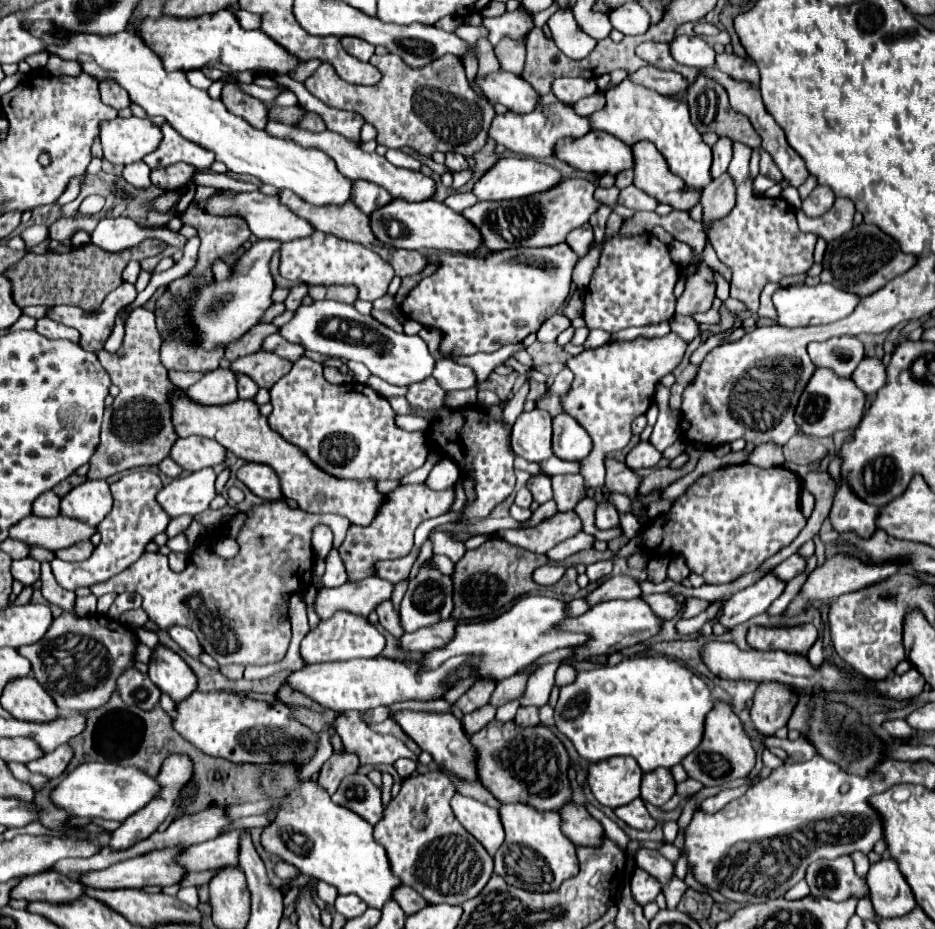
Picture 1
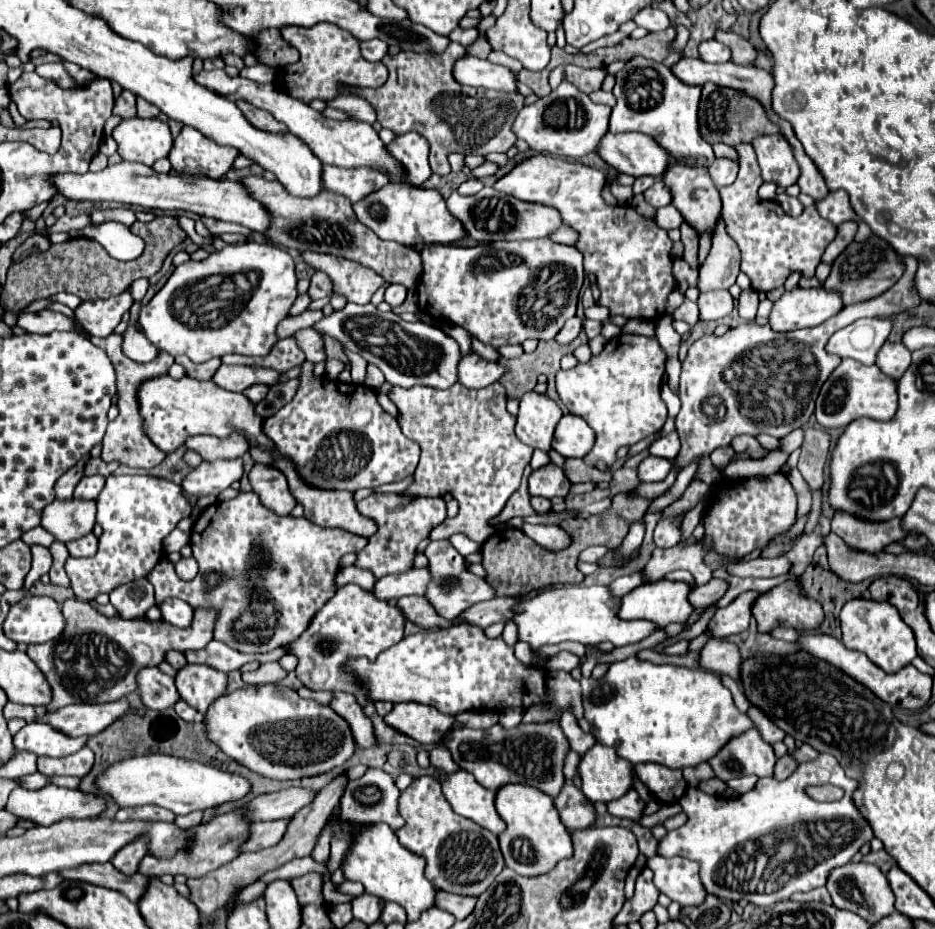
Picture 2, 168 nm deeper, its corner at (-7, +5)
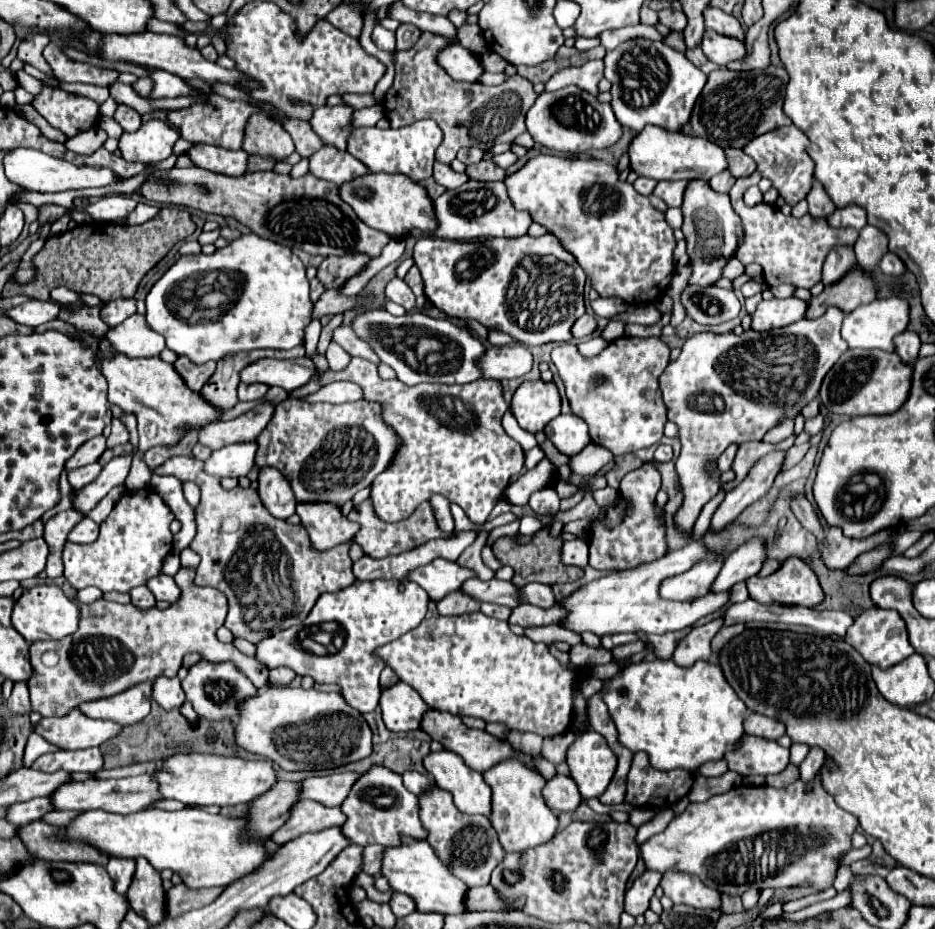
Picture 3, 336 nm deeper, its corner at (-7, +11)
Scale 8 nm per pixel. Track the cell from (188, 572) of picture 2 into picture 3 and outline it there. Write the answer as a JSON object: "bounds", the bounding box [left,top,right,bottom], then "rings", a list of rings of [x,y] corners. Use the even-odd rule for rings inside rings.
{"bounds":[27,569,269,717],"rings":[[[179,569],[175,579],[181,597],[167,609],[139,609],[133,603],[119,605],[105,599],[93,605],[75,601],[81,611],[77,633],[63,641],[37,641],[29,649],[33,667],[33,675],[27,681],[31,711],[41,713],[41,717],[63,717],[81,703],[117,695],[157,677],[175,677],[183,657],[193,651],[211,663],[233,661],[255,687],[265,687],[269,669],[259,665],[255,657],[241,653],[235,645],[225,645],[215,637],[227,615],[227,597],[219,589],[195,585],[195,569]]]}

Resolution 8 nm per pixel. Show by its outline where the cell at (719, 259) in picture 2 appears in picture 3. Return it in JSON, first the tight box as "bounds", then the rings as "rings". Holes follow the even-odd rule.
{"bounds":[723,259,745,279],"rings":[[[731,259],[731,261],[727,263],[727,269],[725,269],[723,277],[727,277],[727,279],[737,279],[737,277],[741,277],[743,273],[745,273],[743,263],[741,263],[741,261],[737,261],[737,259]]]}

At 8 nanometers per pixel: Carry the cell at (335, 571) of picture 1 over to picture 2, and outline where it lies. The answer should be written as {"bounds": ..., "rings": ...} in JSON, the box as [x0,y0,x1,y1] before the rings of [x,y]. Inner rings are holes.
{"bounds":[289,583,405,705],"rings":[[[349,583],[341,587],[313,617],[309,629],[289,645],[289,651],[299,657],[297,677],[309,689],[331,689],[331,691],[347,691],[355,693],[359,705],[367,705],[363,699],[363,691],[355,687],[355,679],[341,669],[343,661],[349,657],[371,657],[379,655],[381,651],[389,649],[391,645],[403,639],[403,625],[405,619],[397,607],[389,605],[387,601],[375,599],[371,593],[363,591],[359,585]]]}

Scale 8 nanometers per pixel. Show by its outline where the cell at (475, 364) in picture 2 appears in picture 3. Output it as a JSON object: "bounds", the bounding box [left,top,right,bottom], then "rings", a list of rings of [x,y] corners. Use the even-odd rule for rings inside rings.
{"bounds":[483,343,533,379],"rings":[[[511,343],[503,347],[489,347],[483,355],[483,375],[487,379],[515,379],[523,377],[533,367],[533,355],[521,343]]]}

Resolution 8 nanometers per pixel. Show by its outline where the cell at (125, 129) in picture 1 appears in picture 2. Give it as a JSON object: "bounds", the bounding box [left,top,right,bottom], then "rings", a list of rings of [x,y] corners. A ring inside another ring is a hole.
{"bounds":[113,117,173,165],"rings":[[[133,117],[133,119],[123,119],[115,129],[113,129],[113,139],[119,145],[119,155],[123,161],[137,161],[143,165],[153,165],[157,159],[163,159],[167,155],[167,151],[171,149],[173,137],[169,131],[169,125],[159,121],[159,119],[141,119],[141,117]]]}

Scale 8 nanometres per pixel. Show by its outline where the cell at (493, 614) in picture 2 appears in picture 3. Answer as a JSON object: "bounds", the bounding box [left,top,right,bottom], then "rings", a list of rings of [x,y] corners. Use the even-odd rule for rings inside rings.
{"bounds":[523,583,557,609],"rings":[[[541,583],[525,585],[523,587],[523,601],[529,603],[529,605],[543,607],[543,609],[549,609],[549,607],[553,607],[557,603],[551,585],[541,585]]]}

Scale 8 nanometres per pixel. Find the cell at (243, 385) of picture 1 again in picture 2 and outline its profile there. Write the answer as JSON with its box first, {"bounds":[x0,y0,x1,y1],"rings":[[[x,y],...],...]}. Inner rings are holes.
{"bounds":[243,385,269,403],"rings":[[[253,385],[253,387],[249,387],[249,389],[247,389],[243,395],[245,395],[249,401],[259,403],[261,399],[265,399],[267,391],[269,391],[269,387],[267,387],[267,385]]]}

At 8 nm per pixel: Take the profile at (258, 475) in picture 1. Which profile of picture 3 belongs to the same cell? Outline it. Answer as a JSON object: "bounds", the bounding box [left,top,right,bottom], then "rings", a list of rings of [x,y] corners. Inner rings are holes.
{"bounds":[259,469,297,519],"rings":[[[263,469],[259,473],[259,497],[265,509],[277,519],[289,519],[295,513],[297,501],[291,497],[291,487],[275,469]]]}

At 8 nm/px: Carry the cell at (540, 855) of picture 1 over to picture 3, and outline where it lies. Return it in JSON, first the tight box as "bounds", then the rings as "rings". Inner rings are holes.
{"bounds":[483,757,559,853],"rings":[[[515,757],[505,759],[493,765],[491,769],[487,769],[483,773],[483,779],[493,789],[493,801],[491,801],[493,807],[491,807],[489,821],[495,827],[499,841],[507,853],[515,853],[515,851],[541,845],[555,835],[557,825],[559,825],[557,815],[551,809],[547,809],[541,797],[545,779],[537,775],[533,769],[529,769],[523,761],[517,761]]]}

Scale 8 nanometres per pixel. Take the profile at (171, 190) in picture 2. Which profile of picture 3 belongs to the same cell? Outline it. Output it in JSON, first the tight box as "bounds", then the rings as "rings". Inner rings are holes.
{"bounds":[3,149,119,193],"rings":[[[11,149],[5,153],[3,159],[3,169],[5,175],[11,183],[29,189],[29,191],[37,191],[37,193],[61,193],[61,191],[69,191],[69,189],[85,189],[85,187],[103,187],[109,183],[119,181],[109,169],[97,169],[97,167],[77,167],[77,165],[69,165],[63,159],[51,157],[43,151],[35,151],[35,149]]]}

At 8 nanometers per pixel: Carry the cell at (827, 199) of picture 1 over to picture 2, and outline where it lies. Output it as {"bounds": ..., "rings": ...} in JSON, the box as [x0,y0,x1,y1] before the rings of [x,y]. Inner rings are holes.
{"bounds":[815,191,859,225],"rings":[[[829,191],[829,195],[825,199],[819,199],[815,203],[815,207],[823,219],[829,219],[835,225],[845,223],[847,219],[859,221],[855,211],[851,211],[851,205],[849,205],[845,191]]]}

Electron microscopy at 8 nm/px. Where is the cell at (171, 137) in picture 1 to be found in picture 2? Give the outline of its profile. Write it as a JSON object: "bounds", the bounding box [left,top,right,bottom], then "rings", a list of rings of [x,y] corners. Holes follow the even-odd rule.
{"bounds":[167,125,239,179],"rings":[[[185,125],[175,137],[167,157],[177,173],[207,175],[211,179],[219,179],[231,169],[237,155],[239,153],[235,153],[235,147],[215,145],[211,139]]]}

